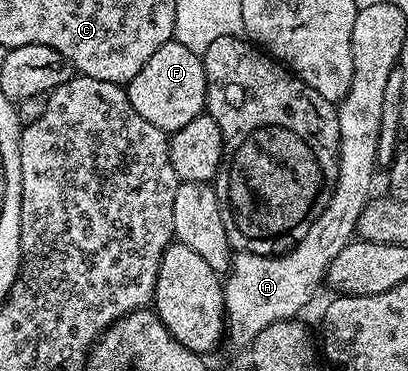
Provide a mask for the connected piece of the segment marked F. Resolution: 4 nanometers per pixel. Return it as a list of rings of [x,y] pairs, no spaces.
[[[176,38],[168,40],[166,44],[159,46],[159,50],[155,50],[155,54],[151,54],[147,66],[143,66],[143,70],[139,70],[139,74],[135,74],[133,81],[127,85],[127,91],[131,106],[135,106],[137,113],[147,118],[151,126],[159,126],[159,130],[167,134],[175,133],[183,126],[187,126],[187,122],[205,112],[207,74],[204,59],[198,53],[187,50],[187,46],[180,44]]]

